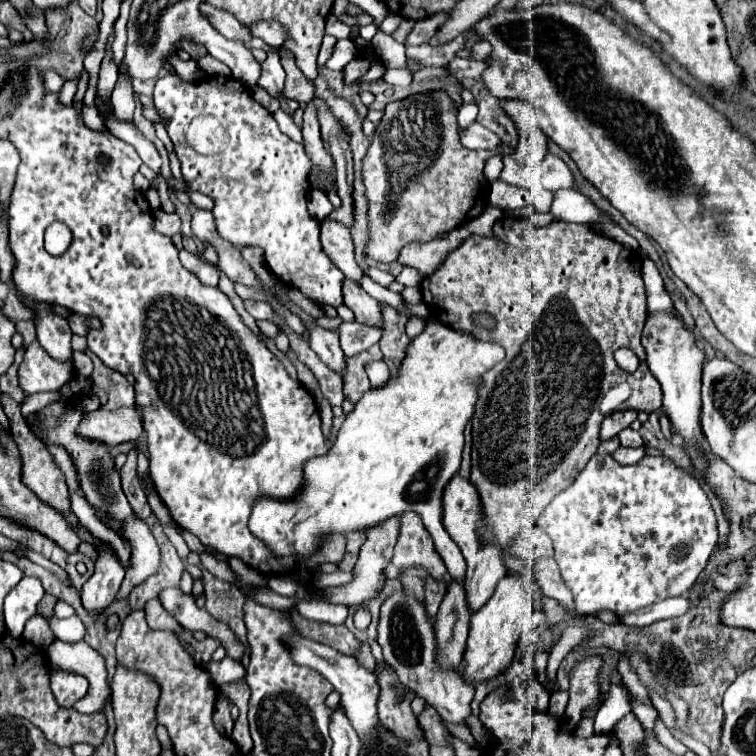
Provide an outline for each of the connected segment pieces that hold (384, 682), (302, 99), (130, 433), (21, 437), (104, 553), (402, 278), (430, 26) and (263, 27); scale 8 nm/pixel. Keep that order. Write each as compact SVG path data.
M385 662L377 664L375 676L381 688L377 700L377 712L381 724L399 738L413 740L415 734L419 732L419 724L411 712L411 702L415 698L415 692L405 688L397 680L397 674Z
M281 46L281 66L287 72L287 80L285 80L285 90L283 94L297 100L301 106L307 104L307 100L311 100L313 96L313 84L303 76L303 72L295 66L293 60L293 52L289 52L287 48Z
M137 406L117 410L99 408L83 418L79 432L93 440L101 440L109 446L137 440L143 434L141 412Z
M1 394L1 406L3 406L3 412L5 412L7 418L9 418L11 434L13 434L13 438L15 438L17 446L19 446L19 452L21 452L21 460L23 460L23 484L25 484L27 488L31 488L31 490L39 496L39 500L51 504L57 512L61 512L61 514L67 518L69 526L77 526L77 518L75 518L75 516L71 514L71 510L69 510L69 494L67 494L65 474L63 474L61 468L55 464L55 460L53 460L51 452L47 450L47 446L27 428L27 422L25 422L25 418L23 418L23 414L21 414L21 404L15 402L15 400L13 400L11 396L7 396L7 394Z
M107 544L107 548L99 550L99 558L95 562L95 574L81 588L83 608L93 616L103 614L113 604L123 576L125 568L121 566L117 554Z
M405 266L405 268L401 270L401 274L399 274L395 280L397 280L397 282L401 282L403 286L419 286L423 278L425 278L425 276L421 276L421 272L417 272L415 268Z
M437 14L425 20L417 20L411 34L407 36L407 46L417 46L417 44L427 42L445 20L447 20L447 14Z
M259 20L249 26L249 32L261 36L269 46L281 46L287 40L287 30L277 20Z

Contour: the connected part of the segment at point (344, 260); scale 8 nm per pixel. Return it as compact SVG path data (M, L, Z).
M323 220L321 222L321 244L325 254L331 258L331 262L349 278L359 282L359 278L363 276L363 270L359 268L359 264L355 262L353 256L353 242L351 242L351 234L349 228L345 228L339 222L331 222L331 220Z

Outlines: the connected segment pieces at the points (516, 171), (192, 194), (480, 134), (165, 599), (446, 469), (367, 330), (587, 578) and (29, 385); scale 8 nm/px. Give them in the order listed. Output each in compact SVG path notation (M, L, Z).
M501 100L499 104L505 110L505 114L519 128L519 144L513 150L513 154L503 156L505 168L503 168L501 176L499 176L499 180L501 182L507 182L511 186L519 186L519 188L531 188L539 180L539 168L541 168L541 162L543 162L545 154L547 154L547 138L539 130L537 120L535 120L535 114L533 114L533 108L527 102L521 102L521 100Z
M191 189L187 190L187 194L192 204L195 205L197 208L202 208L207 210L213 209L214 202L210 197L201 194L200 192L193 191Z
M478 122L472 124L467 130L460 132L460 142L471 150L491 150L496 151L501 143L496 143L496 138L486 136L485 127Z
M167 588L159 594L159 602L163 604L165 610L169 610L177 622L195 632L203 630L211 638L219 638L221 644L227 650L227 656L239 660L243 656L243 644L235 638L235 634L221 622L217 622L205 608L197 608L193 596L185 596L179 588Z
M431 320L431 322L425 326L425 330L409 342L406 356L399 372L397 372L395 376L391 376L391 378L387 380L387 384L383 384L381 388L371 388L371 390L367 390L367 392L361 396L361 400L355 404L355 410L353 410L351 414L347 414L347 420L343 422L343 426L341 426L341 430L339 430L339 434L337 434L337 440L335 440L335 444L329 448L329 452L327 452L325 456L317 456L317 458L313 458L313 460L309 460L309 462L305 464L305 470L303 470L303 472L305 472L305 486L303 486L301 494L295 496L295 498L289 500L289 502L269 500L269 498L259 498L259 500L255 502L253 512L251 512L251 518L249 518L249 528L251 528L251 532L253 532L257 538L261 538L261 540L273 550L275 556L313 554L315 548L317 548L317 544L321 542L321 538L323 538L325 534L333 534L333 532L347 534L347 532L353 532L353 530L365 530L365 528L369 528L369 526L381 524L383 520L387 520L387 518L391 518L391 516L395 516L395 514L401 514L401 512L411 510L411 512L417 512L417 514L421 516L421 520L423 520L427 532L431 534L431 538L433 538L433 542L435 542L435 548L437 548L439 554L443 556L443 562L445 562L449 574L451 574L455 580L459 580L459 582L463 584L467 564L465 564L465 558L463 558L461 550L457 548L457 544L451 540L451 536L445 532L445 528L443 528L443 524L441 524L441 514L443 514L443 502L441 502L441 498L443 498L445 486L449 484L449 480L455 476L455 472L457 472L459 466L461 466L461 454L463 454L463 442L465 442L463 432L465 432L465 426L467 426L467 422L471 420L471 416L473 416L473 412L475 412L475 402L477 402L477 392L479 392L479 388L481 388L483 372L487 372L487 368L493 368L493 366L495 366L497 362L501 362L503 358L505 358L505 350L503 350L497 342L483 342L483 340L477 340L473 334L467 334L467 332L461 332L461 330L457 332L455 328L449 328L449 326L441 324L439 320Z
M357 320L343 322L341 328L339 328L339 334L341 334L341 350L345 352L345 358L351 358L351 356L371 348L381 338L379 328L359 324Z
M595 454L587 462L587 466L583 468L583 472L575 478L575 482L569 488L565 488L561 494L557 494L553 498L553 502L539 516L537 524L553 540L555 560L557 560L557 564L561 568L561 576L565 580L567 588L571 588L571 592L575 596L577 612L581 612L585 616L589 616L589 614L593 614L597 610L603 610L603 608L607 608L611 612L633 612L633 610L651 606L651 604L655 604L659 600L667 600L667 598L673 598L673 596L683 596L695 584L697 576L703 572L703 568L709 562L711 552L717 546L717 518L715 518L713 508L711 508L711 500L709 500L707 492L703 490L703 486L691 474L687 474L683 468L675 466L665 456L645 456L637 464L623 466L623 464L617 464L609 454Z
M31 342L25 348L17 376L23 394L31 396L37 392L61 390L75 378L75 368L71 362L53 360L37 342Z

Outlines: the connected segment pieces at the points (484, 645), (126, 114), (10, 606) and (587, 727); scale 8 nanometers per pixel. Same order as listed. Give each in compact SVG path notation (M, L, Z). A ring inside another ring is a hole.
M507 574L497 584L497 590L489 598L489 602L471 616L467 650L465 650L465 656L463 656L463 678L467 682L497 676L511 664L515 644L517 644L517 638L519 638L517 628L521 626L521 618L525 616L527 602L531 604L531 592L525 588L521 578L515 576L515 574Z
M119 64L119 78L115 84L115 90L111 94L111 104L115 108L115 116L121 120L133 120L133 110L135 110L135 102L133 102L133 88L131 88L131 76L129 72L125 72L125 64Z
M23 578L23 582L11 590L3 604L5 628L11 636L21 636L25 622L37 614L37 604L43 596L45 591L41 588L41 582L29 578Z
M583 718L575 729L575 734L581 738L588 738L594 734L594 718Z

